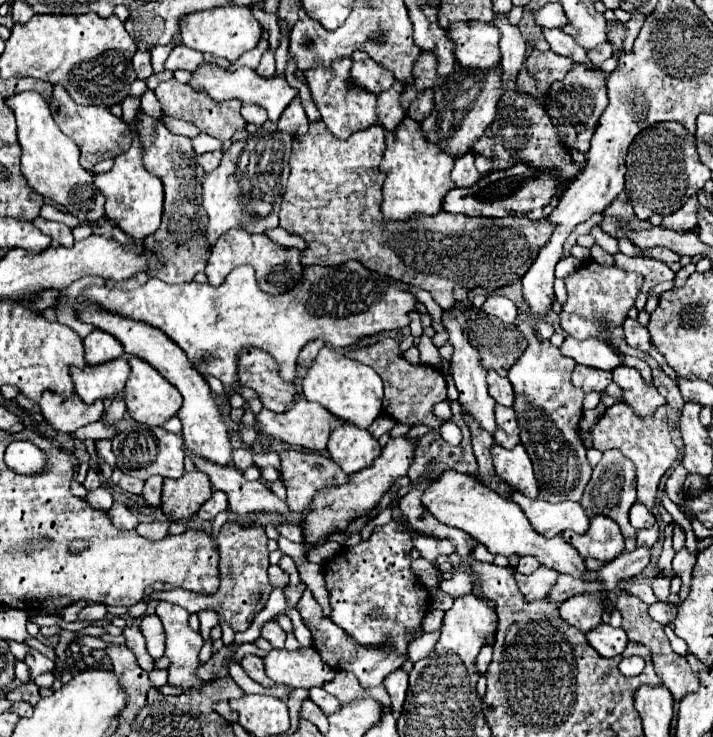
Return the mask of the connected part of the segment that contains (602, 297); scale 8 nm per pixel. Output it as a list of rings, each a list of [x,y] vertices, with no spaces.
[[[595,260],[587,262],[573,274],[565,278],[567,288],[567,302],[563,304],[561,312],[561,328],[573,338],[597,338],[597,336],[611,336],[607,326],[621,326],[627,318],[629,308],[635,304],[643,286],[643,276],[635,272],[625,272],[617,266],[603,266]]]

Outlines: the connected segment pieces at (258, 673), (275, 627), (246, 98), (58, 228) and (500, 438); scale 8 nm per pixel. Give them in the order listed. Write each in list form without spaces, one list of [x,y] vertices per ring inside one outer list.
[[[247,654],[243,660],[241,660],[241,666],[243,670],[247,672],[247,676],[263,686],[273,686],[271,680],[267,680],[267,674],[263,672],[263,660],[259,656],[253,656],[253,654]]]
[[[269,620],[269,622],[263,624],[261,636],[263,636],[265,640],[269,640],[271,646],[275,646],[275,648],[283,648],[283,644],[285,644],[285,632],[283,632],[283,630],[279,628],[279,624],[275,624],[273,620]]]
[[[201,64],[189,80],[189,86],[197,92],[205,90],[215,102],[227,102],[227,100],[241,100],[245,104],[257,104],[263,106],[269,114],[271,122],[277,122],[279,116],[283,114],[283,110],[289,106],[289,102],[293,100],[293,96],[297,96],[297,90],[293,90],[285,78],[281,76],[273,76],[273,78],[261,78],[255,70],[251,68],[239,68],[235,72],[223,70],[217,64]]]
[[[37,216],[37,218],[33,220],[33,224],[35,224],[41,232],[45,232],[45,234],[51,236],[53,240],[57,240],[61,246],[65,246],[65,248],[71,248],[71,246],[73,246],[73,234],[71,234],[71,228],[69,228],[69,226],[59,224],[59,222],[45,220],[45,218],[41,218],[41,216]]]
[[[495,404],[495,418],[497,418],[495,442],[501,444],[503,448],[513,448],[515,444],[519,444],[519,428],[513,408]]]

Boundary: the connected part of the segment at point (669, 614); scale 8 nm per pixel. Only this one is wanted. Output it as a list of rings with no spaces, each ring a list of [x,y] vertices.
[[[655,602],[655,604],[651,604],[649,606],[649,616],[653,618],[653,620],[657,620],[657,622],[661,622],[661,624],[669,624],[671,622],[671,618],[675,616],[675,610],[677,610],[677,604],[673,606],[673,608],[667,608],[665,604],[659,604],[659,602]]]

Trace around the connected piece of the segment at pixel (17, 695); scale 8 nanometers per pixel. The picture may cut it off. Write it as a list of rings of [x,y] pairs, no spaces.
[[[27,682],[27,684],[19,684],[17,688],[5,692],[5,698],[11,700],[11,702],[15,702],[15,700],[25,700],[25,702],[29,702],[29,704],[35,706],[41,696],[39,696],[39,688],[35,686],[35,682]]]

